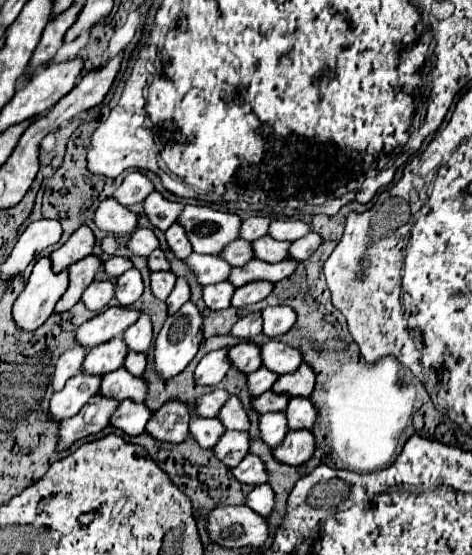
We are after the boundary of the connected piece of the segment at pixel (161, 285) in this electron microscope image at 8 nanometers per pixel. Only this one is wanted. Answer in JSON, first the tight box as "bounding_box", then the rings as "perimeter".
{"bounding_box":[151,272,175,300],"perimeter":[[[153,272],[151,274],[151,292],[159,300],[167,300],[175,286],[175,276],[171,272]]]}

